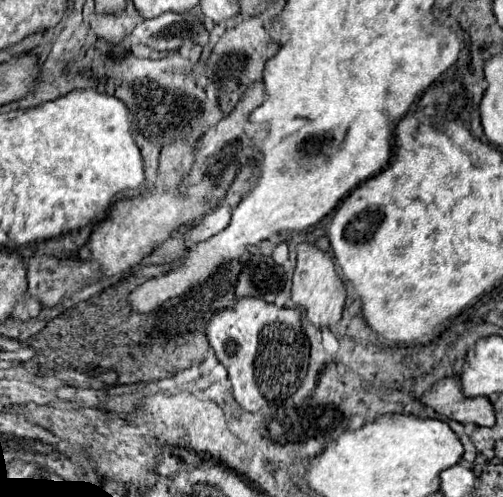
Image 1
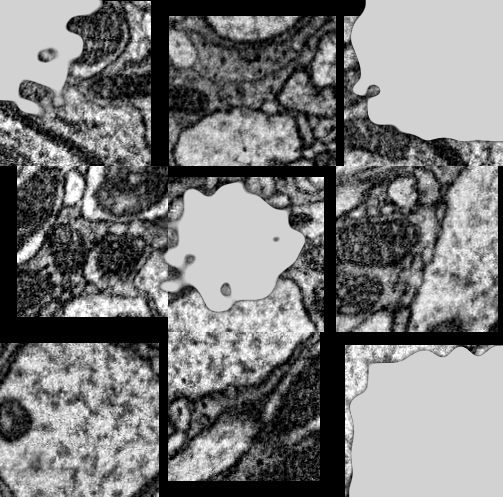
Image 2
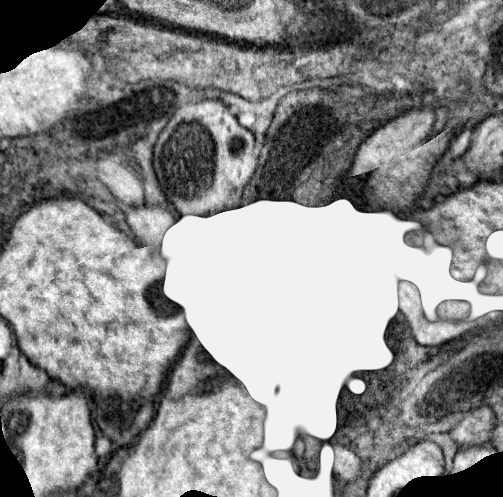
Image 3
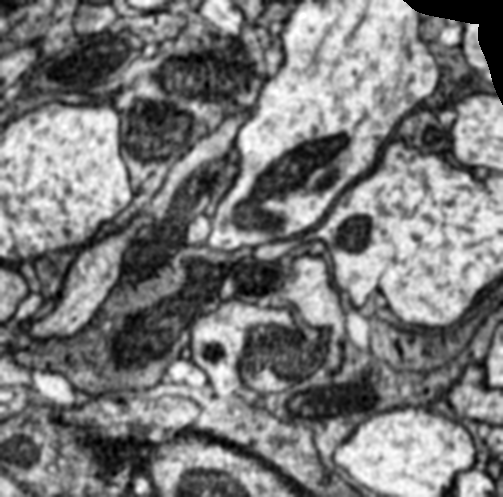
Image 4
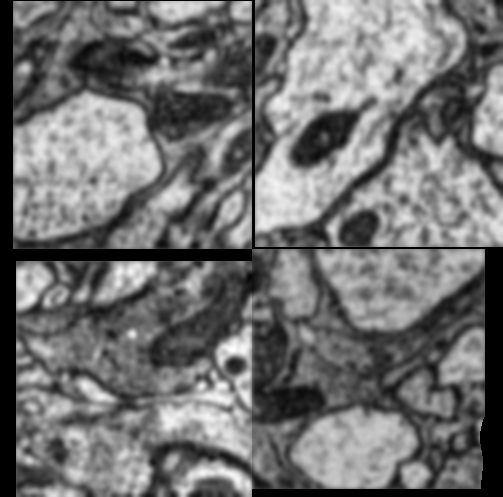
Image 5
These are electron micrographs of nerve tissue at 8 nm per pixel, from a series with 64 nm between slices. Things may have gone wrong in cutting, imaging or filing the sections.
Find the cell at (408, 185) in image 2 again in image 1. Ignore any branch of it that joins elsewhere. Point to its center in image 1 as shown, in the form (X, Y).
(218, 4)

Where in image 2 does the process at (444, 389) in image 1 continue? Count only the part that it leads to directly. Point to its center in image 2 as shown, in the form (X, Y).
(299, 93)

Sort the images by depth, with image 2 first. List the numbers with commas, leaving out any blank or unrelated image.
2, 3, 4, 5, 1

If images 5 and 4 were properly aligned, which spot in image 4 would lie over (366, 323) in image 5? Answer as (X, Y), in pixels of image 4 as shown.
(411, 310)

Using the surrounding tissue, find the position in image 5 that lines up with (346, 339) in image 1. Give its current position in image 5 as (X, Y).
(321, 326)

